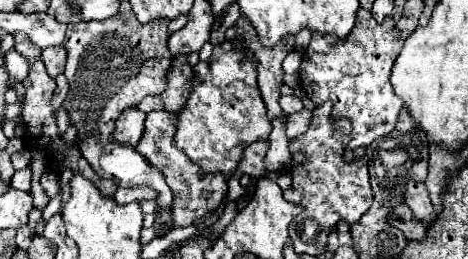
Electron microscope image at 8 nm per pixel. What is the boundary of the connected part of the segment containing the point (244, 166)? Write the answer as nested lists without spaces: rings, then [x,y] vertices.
[[[264,141],[254,143],[254,147],[246,147],[244,155],[242,155],[242,161],[236,167],[234,179],[240,179],[240,173],[256,177],[256,167],[262,167],[262,159],[266,155],[266,149],[268,149],[268,143],[264,143]]]

